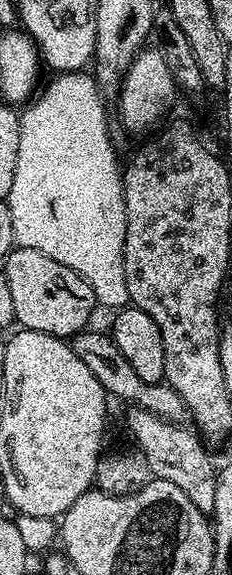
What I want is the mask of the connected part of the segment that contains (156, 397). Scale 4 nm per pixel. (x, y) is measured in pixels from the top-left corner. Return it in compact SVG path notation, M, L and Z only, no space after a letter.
M93 330L78 331L76 335L72 336L71 346L73 352L79 357L79 361L83 361L83 365L87 365L87 369L91 369L91 373L95 373L99 385L103 385L106 396L113 398L114 395L115 398L122 399L125 405L147 409L147 413L155 413L169 423L181 425L189 419L187 405L183 405L183 397L179 397L179 393L175 393L175 389L171 389L164 381L143 382L139 373L135 373L135 369L131 369L127 357L123 357L123 353L119 353L119 345L115 345L112 334L105 332L104 335L101 331Z

